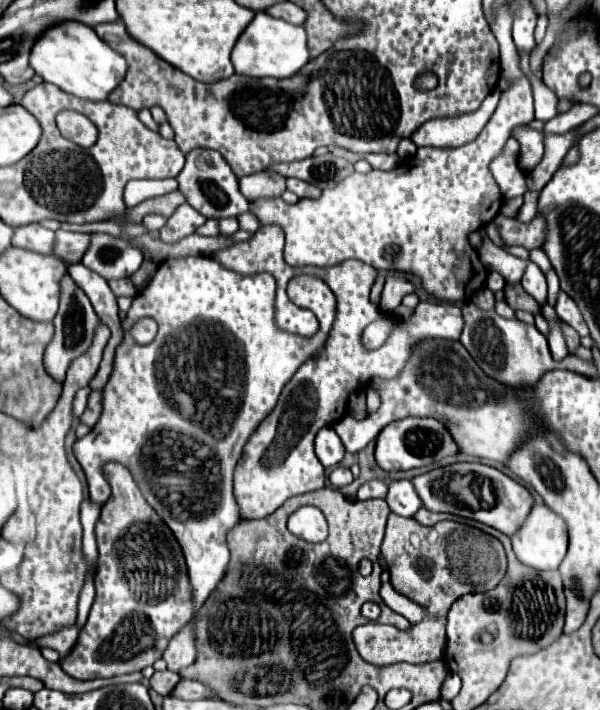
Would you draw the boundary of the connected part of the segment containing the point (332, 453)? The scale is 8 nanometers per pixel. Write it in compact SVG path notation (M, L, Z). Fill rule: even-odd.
M327 426L327 428L321 428L317 432L317 438L315 438L315 454L317 454L317 458L321 460L321 464L325 468L337 466L343 460L345 448L341 446L341 440L337 438L337 434L335 434L333 428Z

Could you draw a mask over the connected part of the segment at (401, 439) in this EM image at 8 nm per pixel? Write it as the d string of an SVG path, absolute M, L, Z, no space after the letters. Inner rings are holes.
M403 418L397 422L391 422L381 430L377 436L375 446L375 460L383 470L409 470L409 468L421 468L441 462L447 456L457 456L459 446L453 442L453 436L449 430L437 422L437 418Z

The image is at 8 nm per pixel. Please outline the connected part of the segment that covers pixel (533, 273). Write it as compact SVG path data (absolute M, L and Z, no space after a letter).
M527 262L525 274L521 278L521 286L525 288L527 294L531 294L539 304L545 304L547 300L547 282L545 282L545 274L541 272L541 268L533 262Z

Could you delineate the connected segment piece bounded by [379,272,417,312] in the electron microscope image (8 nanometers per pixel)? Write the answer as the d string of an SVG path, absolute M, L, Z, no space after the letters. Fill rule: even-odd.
M389 272L387 274L387 280L385 280L385 288L383 288L383 294L381 294L381 302L379 306L383 310L389 310L389 312L395 312L395 308L401 304L403 296L415 292L417 286L405 278L401 278L397 272Z

